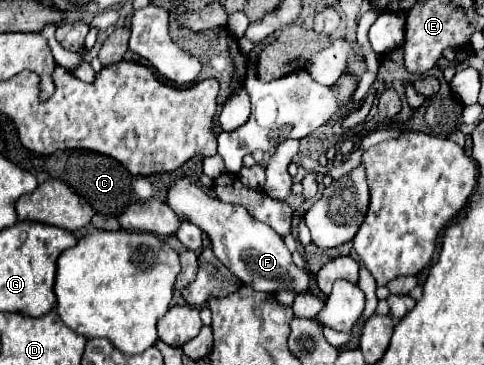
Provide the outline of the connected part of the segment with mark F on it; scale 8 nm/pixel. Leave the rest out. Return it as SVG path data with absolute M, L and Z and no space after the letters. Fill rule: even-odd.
M187 177L171 185L167 203L183 221L195 223L209 235L217 259L225 263L225 267L229 267L245 285L251 285L255 291L263 293L279 293L285 289L301 295L309 291L311 277L307 271L299 269L293 263L283 239L265 223L257 223L243 207L209 197L199 185L191 183Z

